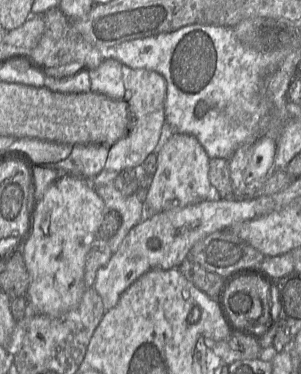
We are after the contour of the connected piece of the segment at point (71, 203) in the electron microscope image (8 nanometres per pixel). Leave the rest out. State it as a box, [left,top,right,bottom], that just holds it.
[21,172,106,317]

